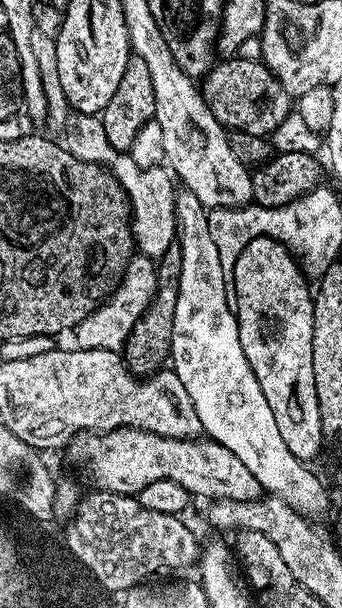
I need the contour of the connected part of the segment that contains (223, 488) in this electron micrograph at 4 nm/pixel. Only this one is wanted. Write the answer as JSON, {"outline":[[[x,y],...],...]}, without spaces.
{"outline":[[[118,428],[99,434],[76,435],[67,445],[68,460],[84,472],[93,489],[131,496],[150,482],[178,482],[193,497],[218,500],[254,500],[261,495],[260,483],[218,442],[209,438],[179,440],[144,429]]]}

